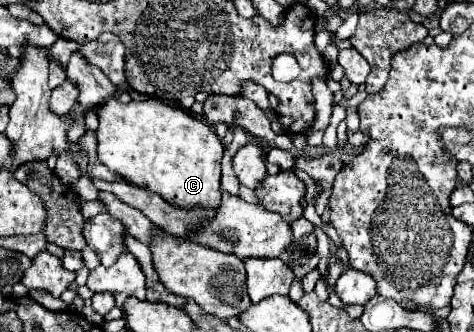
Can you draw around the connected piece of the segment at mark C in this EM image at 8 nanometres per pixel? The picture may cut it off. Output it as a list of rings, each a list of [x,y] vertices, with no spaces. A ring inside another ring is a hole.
[[[117,96],[107,100],[103,106],[97,108],[99,116],[99,128],[97,128],[97,154],[99,162],[105,164],[111,172],[123,176],[127,182],[135,186],[143,186],[159,196],[163,196],[169,204],[181,206],[181,208],[217,208],[221,204],[221,156],[223,156],[223,144],[217,138],[217,134],[207,126],[205,122],[197,120],[183,108],[171,106],[161,102],[159,98],[149,98],[129,104],[123,104]]]

